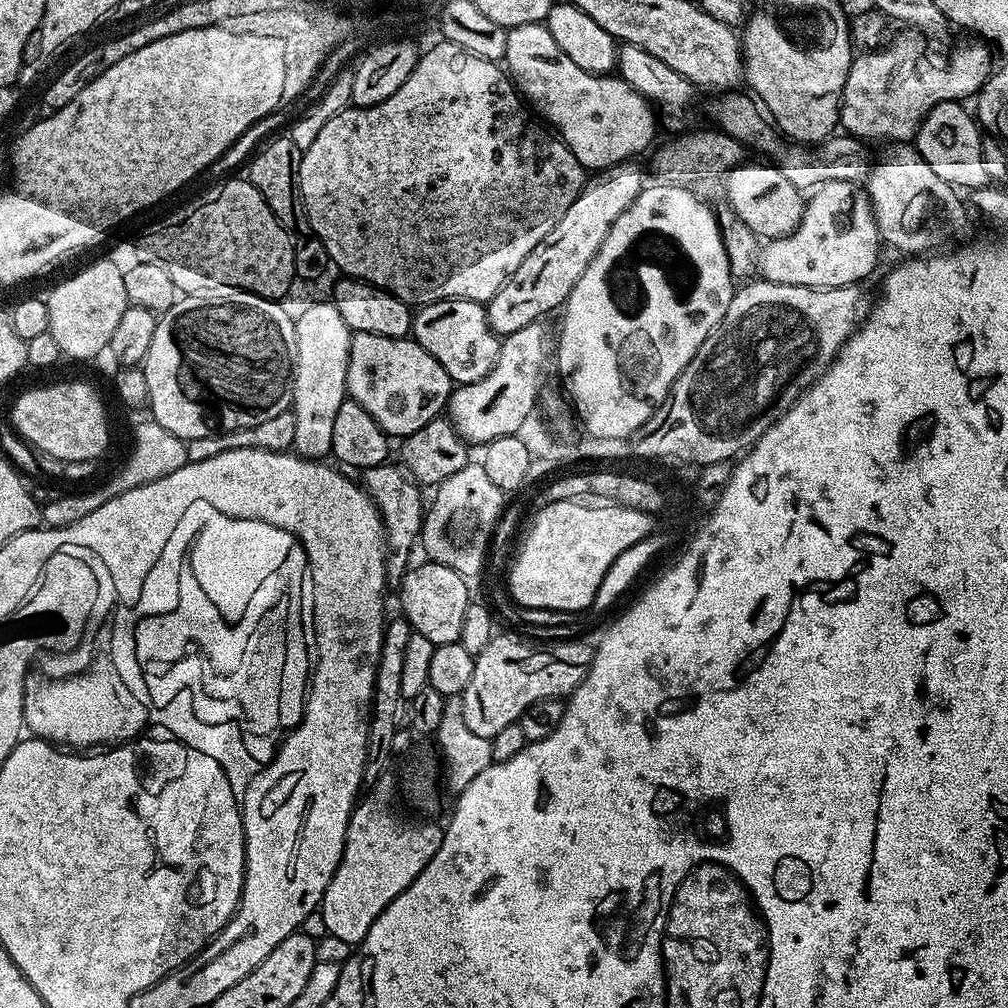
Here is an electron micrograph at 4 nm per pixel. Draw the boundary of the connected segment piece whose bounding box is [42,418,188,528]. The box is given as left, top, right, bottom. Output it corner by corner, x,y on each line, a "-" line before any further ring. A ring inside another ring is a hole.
145,418
136,428
132,436
132,453
128,461
120,468
120,473
109,484
96,488
93,492
84,492
81,496
60,496
42,508
42,520
50,528
69,528
74,522
86,518
98,506
102,506
110,498
122,494
126,490
134,490
138,486
146,486
146,482
158,482
158,478
166,478
166,474
174,474
184,464
188,463
188,446
185,440
170,434
166,426
156,420

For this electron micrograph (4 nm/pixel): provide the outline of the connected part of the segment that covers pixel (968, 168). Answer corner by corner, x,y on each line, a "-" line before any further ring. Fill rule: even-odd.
954,100
933,103
914,137
914,147
920,157
932,167
938,178
942,178
942,182
957,190
980,188
980,180
984,180
986,173
982,129
975,115
969,109
967,112
964,106

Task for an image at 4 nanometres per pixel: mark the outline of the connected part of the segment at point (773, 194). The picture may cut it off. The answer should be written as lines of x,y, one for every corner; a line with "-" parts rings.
764,163
768,164
739,164
730,169
723,180
728,204
732,207
731,215
741,220
761,241
767,242
789,236
796,229
804,213
806,200
801,189
794,187
775,163

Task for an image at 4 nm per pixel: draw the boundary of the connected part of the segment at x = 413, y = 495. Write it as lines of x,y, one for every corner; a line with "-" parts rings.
392,462
363,469
363,487
366,489
376,508
380,511
380,519
384,522
384,538
386,541
386,559
388,562
388,583
396,586
409,567
408,555
412,552
412,543
419,541
424,527
426,500
420,497
421,485
417,484
403,467
395,468

